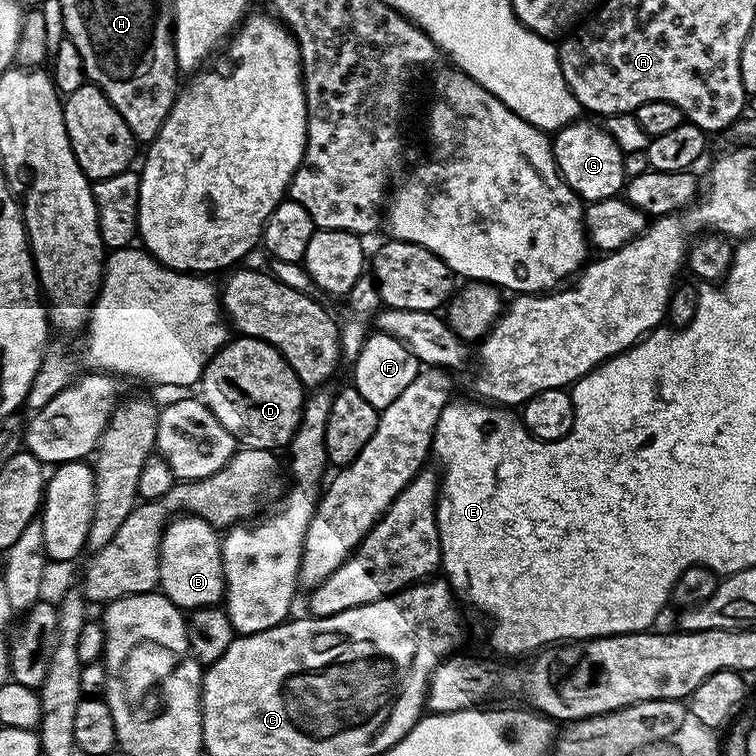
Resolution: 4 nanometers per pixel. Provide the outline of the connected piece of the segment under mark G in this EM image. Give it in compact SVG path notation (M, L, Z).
M577 118L567 127L559 129L551 137L552 153L560 171L560 177L568 183L581 201L611 200L621 195L626 184L623 172L625 153L616 140L600 124L591 124L588 118Z

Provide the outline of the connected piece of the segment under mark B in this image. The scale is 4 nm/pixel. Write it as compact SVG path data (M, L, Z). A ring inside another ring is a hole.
M181 514L168 521L160 539L159 591L175 608L215 608L224 598L224 563L220 553L222 536L210 522Z

